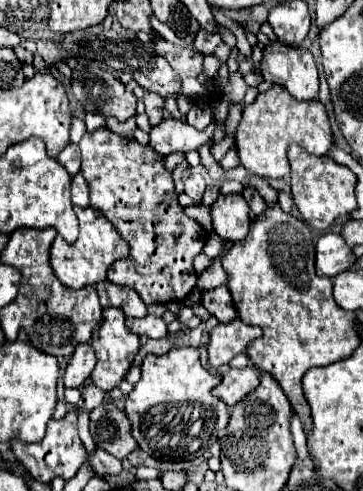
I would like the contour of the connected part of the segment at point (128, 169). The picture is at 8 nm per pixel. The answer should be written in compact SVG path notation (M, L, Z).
M97 128L95 132L85 132L79 142L83 160L81 174L85 176L91 190L91 208L101 210L105 218L119 230L123 240L129 242L129 256L111 264L107 278L119 286L133 288L145 304L167 304L173 300L183 300L195 288L197 274L193 270L193 258L203 252L205 230L191 218L183 214L177 202L173 172L165 166L165 156L153 152L149 146L141 146L135 138L123 138L109 128Z

